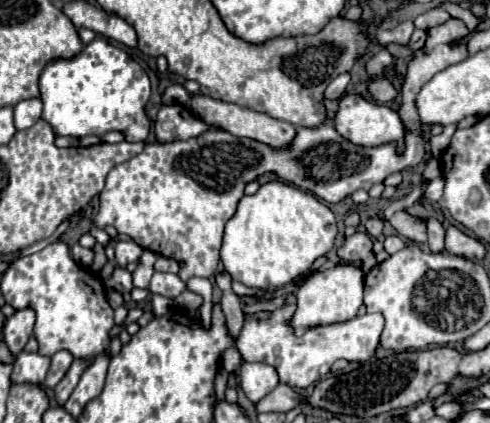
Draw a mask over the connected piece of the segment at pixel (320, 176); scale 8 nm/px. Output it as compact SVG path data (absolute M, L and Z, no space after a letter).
M449 19L429 29L425 45L413 51L401 87L401 105L397 109L405 129L403 153L397 153L395 143L383 143L379 147L353 145L327 123L311 129L299 127L293 145L281 151L269 149L253 139L235 137L227 131L209 131L189 141L149 143L139 155L109 171L105 187L99 193L95 225L99 229L113 225L119 233L139 243L139 247L183 261L185 265L179 269L183 281L191 277L211 277L219 263L225 221L233 217L245 185L261 173L275 173L279 179L321 197L321 201L339 203L357 189L371 189L371 185L385 181L391 173L423 163L425 139L415 97L435 73L469 57L467 43L463 41L467 35L469 29L463 21Z

